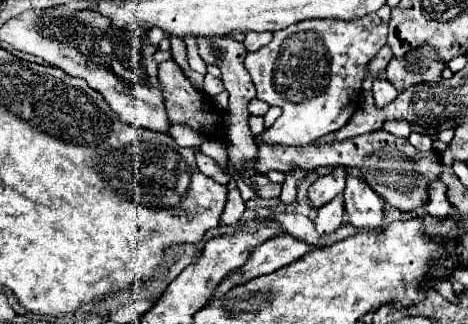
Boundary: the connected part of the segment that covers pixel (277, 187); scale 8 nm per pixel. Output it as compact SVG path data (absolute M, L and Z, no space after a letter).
M259 174L255 178L255 184L257 184L257 194L261 194L261 198L275 198L281 194L281 184L275 184L271 182L267 176Z

